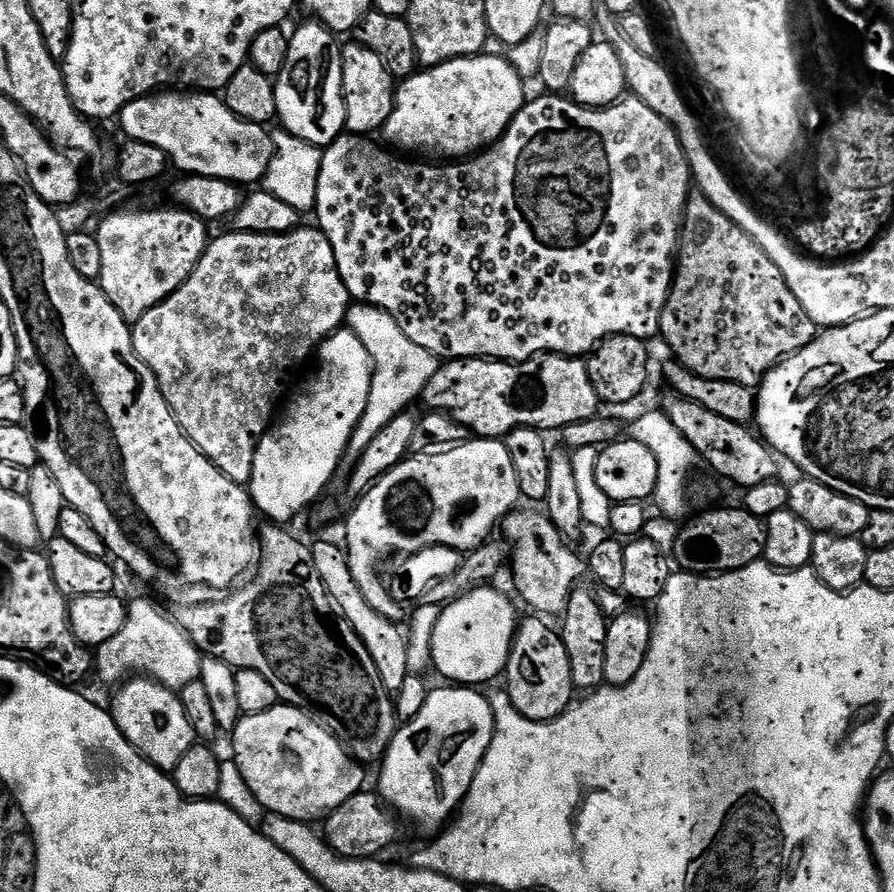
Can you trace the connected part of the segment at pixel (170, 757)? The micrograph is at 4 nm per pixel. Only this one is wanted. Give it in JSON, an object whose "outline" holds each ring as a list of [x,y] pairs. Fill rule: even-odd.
{"outline":[[[129,678],[115,692],[110,711],[121,734],[155,768],[170,770],[178,766],[178,758],[182,758],[194,743],[192,727],[190,722],[186,722],[186,710],[182,710],[179,695],[165,684],[157,684],[147,678]]]}

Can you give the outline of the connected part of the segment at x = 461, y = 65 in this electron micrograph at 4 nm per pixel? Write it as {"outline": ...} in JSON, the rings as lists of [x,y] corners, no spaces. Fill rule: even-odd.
{"outline":[[[488,55],[464,56],[461,60],[451,60],[436,68],[424,68],[403,81],[396,90],[394,110],[382,129],[382,136],[389,140],[387,143],[393,149],[408,154],[429,152],[432,158],[467,158],[495,144],[524,107],[526,95],[524,80],[516,73],[515,66],[500,56]]]}

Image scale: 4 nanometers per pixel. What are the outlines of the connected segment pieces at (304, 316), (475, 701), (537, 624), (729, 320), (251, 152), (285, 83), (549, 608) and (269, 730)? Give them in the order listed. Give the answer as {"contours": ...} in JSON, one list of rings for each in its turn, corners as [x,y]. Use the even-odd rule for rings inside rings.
{"contours":[[[[301,226],[289,232],[287,236],[267,236],[266,234],[254,234],[253,232],[238,232],[228,230],[225,236],[220,236],[211,241],[207,250],[202,254],[198,266],[186,278],[186,282],[174,294],[170,294],[158,306],[154,306],[141,320],[135,321],[132,328],[132,341],[134,350],[146,366],[154,374],[178,426],[199,448],[207,460],[212,461],[222,474],[226,474],[235,484],[247,485],[252,478],[254,470],[254,454],[258,442],[263,438],[273,423],[272,411],[276,408],[276,399],[280,396],[280,387],[288,380],[288,375],[307,358],[315,353],[320,345],[337,331],[345,323],[350,307],[350,297],[342,278],[338,274],[338,266],[334,262],[334,250],[330,242],[324,237],[319,227]]],[[[472,686],[444,687],[448,688],[436,688],[425,698],[424,705],[417,710],[416,717],[405,728],[404,725],[397,727],[396,736],[390,742],[379,765],[378,792],[384,803],[401,817],[409,816],[414,823],[421,824],[424,828],[439,829],[457,815],[474,782],[474,774],[490,746],[494,730],[492,701],[487,695],[480,693],[483,691]]],[[[521,619],[516,629],[516,637],[512,639],[512,649],[508,655],[506,669],[506,677],[508,676],[506,691],[516,709],[526,718],[531,720],[557,720],[574,700],[574,689],[570,678],[570,654],[566,654],[566,646],[562,642],[559,631],[555,627],[551,628],[548,625],[551,623],[547,619],[532,619],[536,620]]],[[[703,194],[689,195],[688,204],[684,207],[672,289],[660,323],[660,336],[668,343],[678,363],[702,378],[738,382],[755,389],[771,368],[795,352],[801,352],[817,335],[818,325],[806,310],[802,310],[802,302],[790,294],[790,286],[786,286],[786,278],[778,274],[778,266],[774,266],[761,248]]],[[[157,91],[120,109],[118,123],[128,140],[158,146],[158,150],[162,150],[173,165],[181,168],[181,173],[222,178],[237,186],[259,185],[265,179],[273,153],[273,137],[265,125],[237,120],[234,110],[226,107],[219,95],[210,92]],[[235,144],[236,164],[232,161],[232,147]]],[[[308,22],[288,41],[284,69],[275,77],[276,115],[283,131],[317,146],[333,144],[345,131],[346,106],[342,94],[341,41],[319,22]]],[[[514,510],[502,521],[502,532],[504,528],[504,536],[509,544],[507,547],[510,549],[510,568],[512,564],[512,576],[516,579],[515,595],[520,595],[536,611],[533,613],[543,614],[548,618],[559,617],[570,594],[576,591],[583,581],[580,579],[586,576],[585,561],[572,549],[575,547],[565,541],[564,535],[543,511],[520,511]]],[[[280,702],[262,714],[241,715],[230,737],[238,770],[268,812],[291,820],[320,822],[365,787],[365,765],[300,708]]]]}

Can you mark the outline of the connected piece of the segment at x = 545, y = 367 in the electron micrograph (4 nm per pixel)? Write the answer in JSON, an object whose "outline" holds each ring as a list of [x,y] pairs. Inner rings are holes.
{"outline":[[[559,354],[532,356],[528,360],[509,362],[507,360],[450,360],[441,363],[440,368],[426,382],[422,404],[433,412],[445,412],[459,424],[465,424],[469,433],[476,438],[503,438],[516,428],[538,428],[562,430],[568,424],[593,419],[596,407],[602,402],[596,397],[590,382],[588,365],[583,359]]]}

